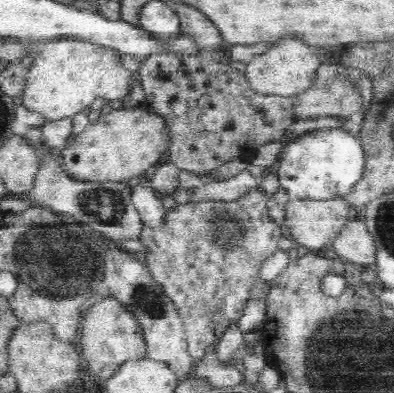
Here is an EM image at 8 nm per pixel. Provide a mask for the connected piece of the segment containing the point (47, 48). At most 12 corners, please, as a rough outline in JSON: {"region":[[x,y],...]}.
{"region":[[73,37],[41,45],[21,95],[48,121],[99,99],[127,102],[114,49]]}

